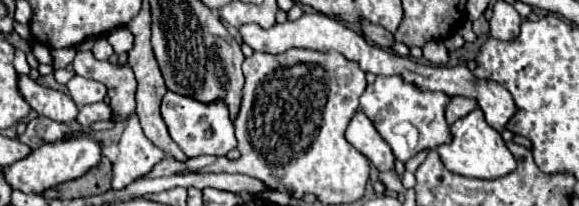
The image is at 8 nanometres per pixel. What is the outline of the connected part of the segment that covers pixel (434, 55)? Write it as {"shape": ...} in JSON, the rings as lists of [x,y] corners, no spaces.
{"shape":[[[429,41],[423,47],[423,57],[435,65],[447,65],[449,63],[449,51],[441,41]]]}

